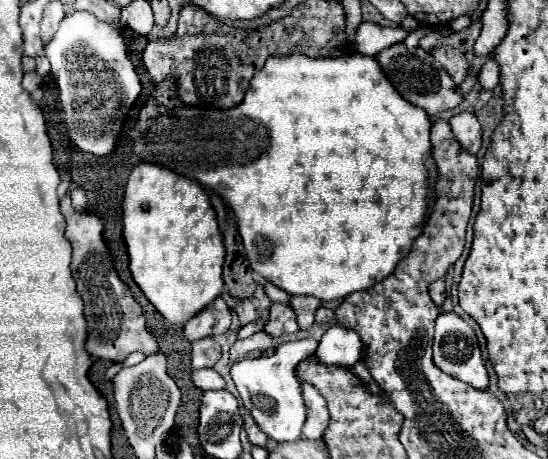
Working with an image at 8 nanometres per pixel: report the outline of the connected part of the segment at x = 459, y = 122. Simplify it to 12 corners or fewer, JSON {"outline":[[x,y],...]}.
{"outline":[[474,113],[450,119],[452,131],[468,153],[482,147],[482,127]]}

